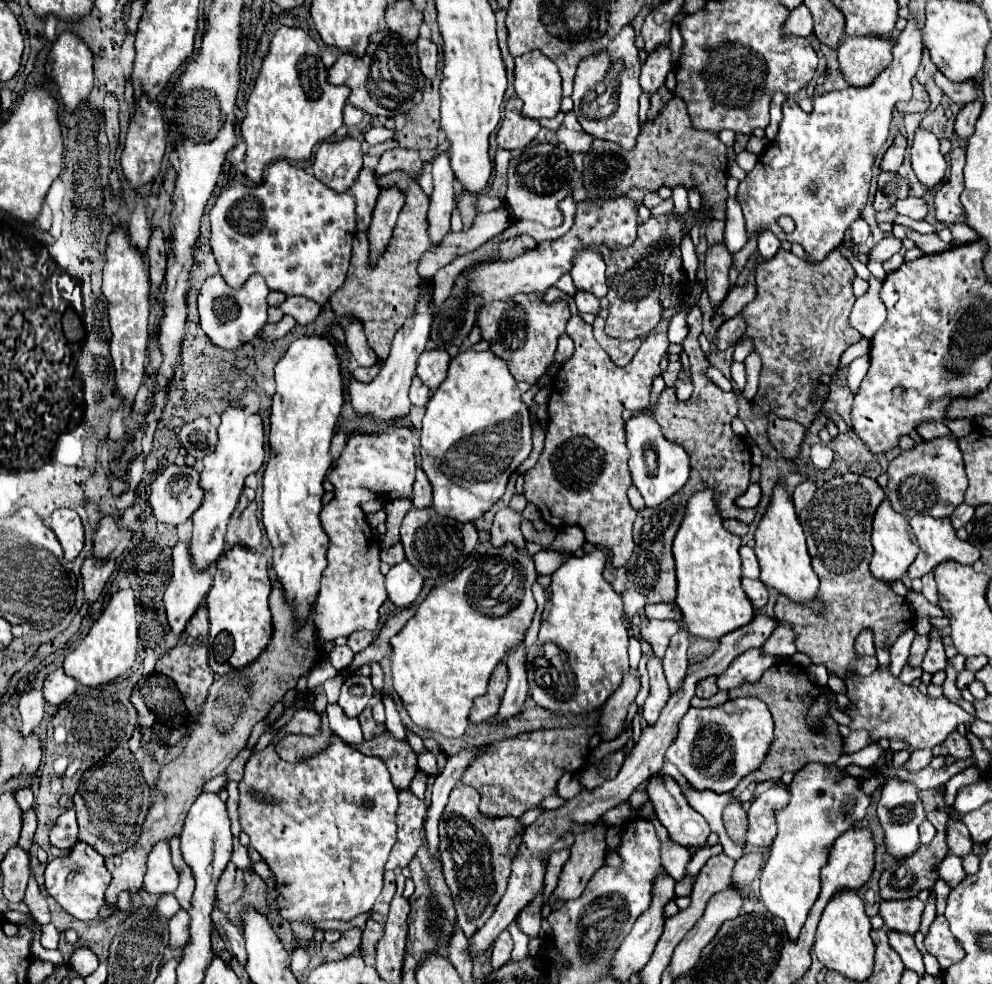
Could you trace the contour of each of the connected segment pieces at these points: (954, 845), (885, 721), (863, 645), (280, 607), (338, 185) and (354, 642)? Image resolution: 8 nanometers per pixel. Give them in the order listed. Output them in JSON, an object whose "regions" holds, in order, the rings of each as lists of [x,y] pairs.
{"regions":[[[[950,818],[948,820],[948,830],[946,830],[946,840],[948,840],[948,846],[950,846],[950,852],[964,858],[972,852],[972,838],[970,838],[970,832],[964,828],[964,824],[960,820],[954,820]]],[[[877,668],[871,675],[866,676],[852,676],[852,678],[846,678],[846,686],[848,686],[848,698],[850,698],[850,704],[846,708],[844,714],[850,716],[850,724],[848,728],[850,730],[866,730],[870,734],[870,744],[876,744],[880,742],[882,738],[886,740],[902,740],[908,744],[908,752],[912,750],[918,750],[918,748],[934,748],[938,744],[942,744],[942,740],[948,738],[950,732],[954,732],[960,724],[968,726],[972,724],[974,716],[966,714],[958,704],[950,702],[946,696],[940,696],[940,698],[932,698],[928,694],[922,694],[916,686],[912,684],[902,684],[898,677],[893,676],[889,668],[880,669]]],[[[862,632],[858,638],[856,638],[856,654],[870,654],[874,656],[876,648],[874,648],[874,642],[872,642],[872,634],[870,632]]],[[[274,582],[272,594],[270,594],[270,612],[272,612],[274,634],[272,634],[270,644],[266,646],[266,652],[262,652],[262,656],[258,656],[256,664],[250,664],[246,668],[240,668],[238,672],[228,672],[228,674],[214,678],[214,684],[210,686],[206,702],[202,706],[202,714],[192,728],[188,746],[184,748],[182,756],[168,762],[160,772],[158,788],[152,792],[152,804],[150,804],[150,812],[144,820],[140,840],[132,848],[124,850],[122,854],[108,856],[104,860],[108,872],[112,874],[112,882],[110,882],[110,886],[106,890],[106,898],[104,898],[106,904],[116,908],[120,892],[126,890],[130,894],[136,894],[142,888],[146,860],[148,860],[152,846],[158,840],[168,840],[170,836],[180,836],[186,812],[190,810],[194,800],[202,794],[204,782],[212,780],[214,776],[222,774],[228,768],[228,764],[246,746],[252,728],[260,720],[264,720],[266,714],[278,702],[284,700],[284,694],[288,690],[296,688],[300,676],[316,664],[320,650],[316,644],[316,640],[318,640],[316,628],[312,624],[314,614],[310,614],[308,622],[300,630],[294,630],[294,616],[292,616],[290,606],[286,604],[286,600],[282,596],[282,588],[278,582]]],[[[354,138],[324,142],[316,150],[314,176],[336,192],[346,192],[362,170],[362,148]]],[[[354,632],[348,636],[348,646],[352,648],[352,652],[362,652],[372,642],[374,642],[374,634],[370,632]]]]}

